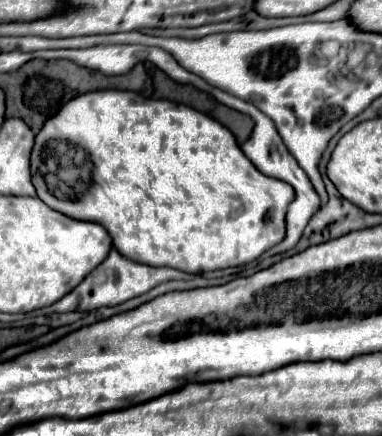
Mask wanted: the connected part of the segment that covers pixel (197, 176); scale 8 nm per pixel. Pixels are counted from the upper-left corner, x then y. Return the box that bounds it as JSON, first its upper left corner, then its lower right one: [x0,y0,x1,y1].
[31,89,295,273]

